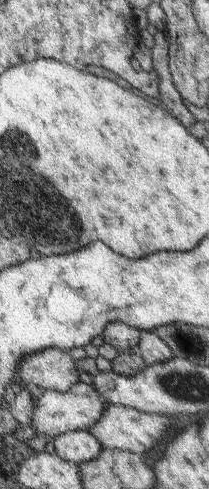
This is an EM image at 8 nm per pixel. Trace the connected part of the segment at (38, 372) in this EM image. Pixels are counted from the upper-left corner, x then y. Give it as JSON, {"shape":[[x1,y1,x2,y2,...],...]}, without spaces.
{"shape":[[41,350,20,360,16,372,28,387,66,391,77,383,75,364,61,350]]}

